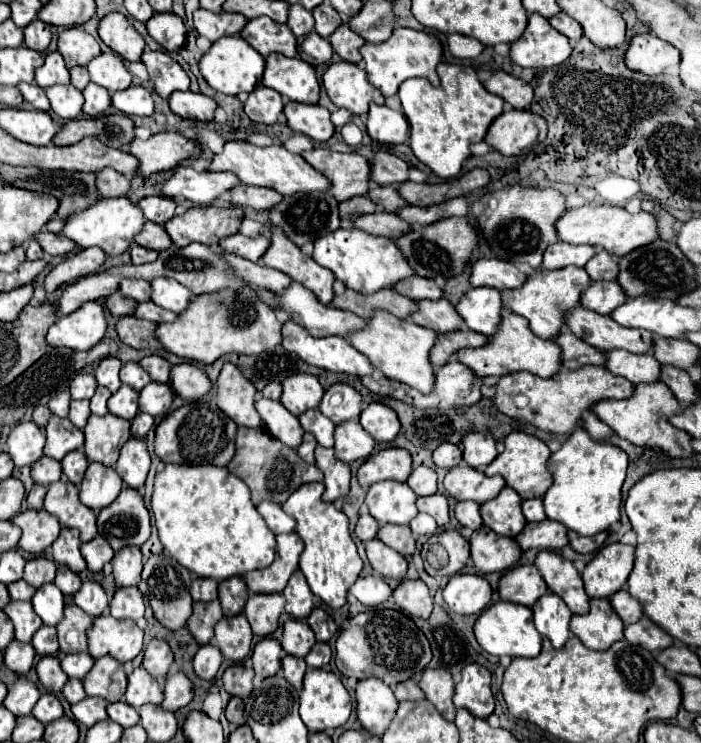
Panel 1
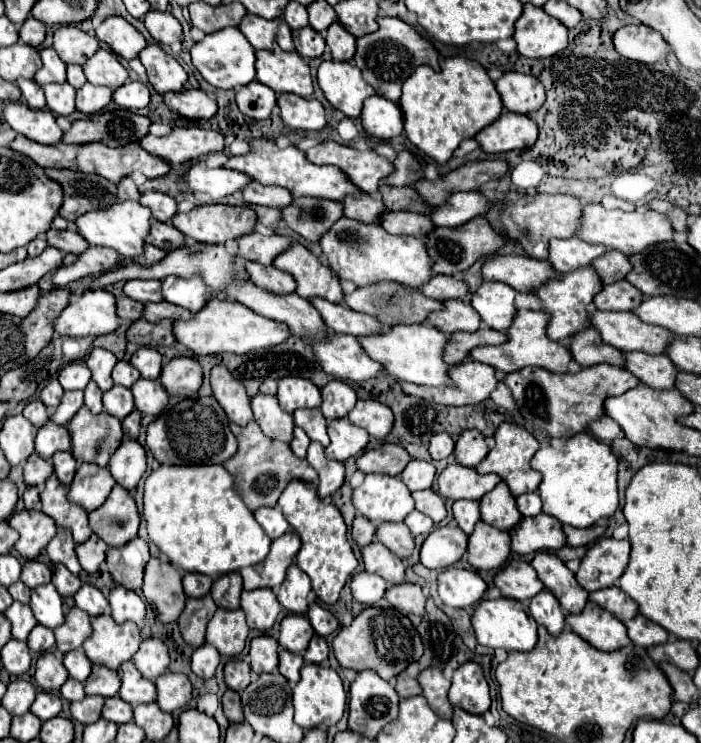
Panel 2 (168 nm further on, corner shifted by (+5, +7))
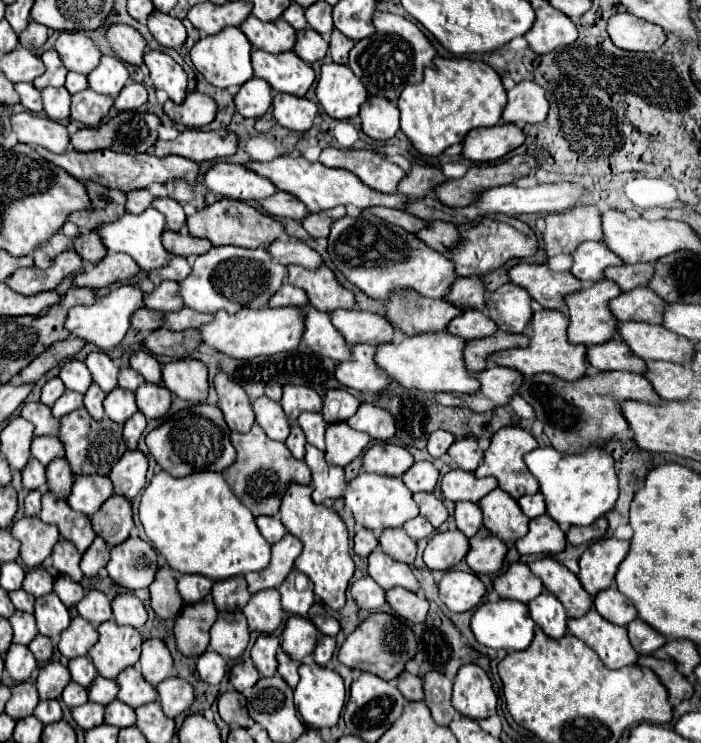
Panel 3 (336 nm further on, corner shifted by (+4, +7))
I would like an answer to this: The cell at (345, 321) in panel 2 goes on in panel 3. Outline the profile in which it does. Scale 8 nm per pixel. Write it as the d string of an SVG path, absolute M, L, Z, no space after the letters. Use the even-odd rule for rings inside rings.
M334 310L330 312L330 320L340 330L340 334L346 338L348 344L384 344L392 342L394 338L394 328L390 322L372 312L362 312L362 310Z

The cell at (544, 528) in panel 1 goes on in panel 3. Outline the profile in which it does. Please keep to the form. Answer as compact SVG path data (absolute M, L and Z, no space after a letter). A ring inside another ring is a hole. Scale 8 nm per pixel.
M548 514L532 518L528 534L516 540L516 550L520 554L558 554L564 548L566 536Z

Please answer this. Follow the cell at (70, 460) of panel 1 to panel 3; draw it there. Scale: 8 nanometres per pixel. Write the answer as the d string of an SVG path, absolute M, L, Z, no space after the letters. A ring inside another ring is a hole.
M56 458L46 466L46 478L48 478L48 488L58 496L58 498L68 498L72 484L74 484L74 474L68 466L66 458Z

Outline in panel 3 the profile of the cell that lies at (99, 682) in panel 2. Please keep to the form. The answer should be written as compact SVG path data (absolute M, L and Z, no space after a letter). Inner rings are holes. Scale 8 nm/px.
M96 676L94 682L88 686L88 698L92 702L98 702L98 704L110 704L118 694L118 684L116 680L110 680L110 678L104 678L104 676Z

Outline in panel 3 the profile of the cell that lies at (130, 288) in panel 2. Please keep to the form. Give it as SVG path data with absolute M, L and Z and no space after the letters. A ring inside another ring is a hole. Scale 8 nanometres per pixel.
M168 280L160 282L154 290L146 292L144 294L144 304L148 308L160 310L160 312L174 312L176 308L182 308L184 306L184 302L180 300L176 282L168 282Z

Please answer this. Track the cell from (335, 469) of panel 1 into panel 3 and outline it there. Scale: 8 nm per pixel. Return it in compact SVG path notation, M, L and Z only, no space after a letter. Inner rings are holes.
M306 444L306 458L304 462L312 470L312 500L320 504L326 498L340 498L344 492L344 470L326 464L324 452L320 452L316 446Z

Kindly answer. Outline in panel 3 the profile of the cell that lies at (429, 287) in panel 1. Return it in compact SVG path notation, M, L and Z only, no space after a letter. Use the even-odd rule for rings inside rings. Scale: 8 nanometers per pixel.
M478 276L472 278L456 278L444 296L446 302L456 304L458 308L480 308L486 312L486 288Z

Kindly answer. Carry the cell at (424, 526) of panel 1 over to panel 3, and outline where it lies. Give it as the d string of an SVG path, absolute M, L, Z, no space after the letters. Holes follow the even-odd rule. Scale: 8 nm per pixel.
M416 516L416 518L412 518L412 520L408 520L406 524L404 524L404 530L410 534L410 538L412 540L422 540L422 538L426 538L426 536L430 536L432 532L434 532L434 528L432 528L432 524L424 518L424 516Z

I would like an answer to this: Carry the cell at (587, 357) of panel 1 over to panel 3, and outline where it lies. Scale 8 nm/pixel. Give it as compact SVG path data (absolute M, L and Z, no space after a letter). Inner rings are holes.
M618 336L608 342L590 346L586 352L586 360L598 370L628 370L628 372L644 374L646 368L646 362L636 354L632 354L628 344Z

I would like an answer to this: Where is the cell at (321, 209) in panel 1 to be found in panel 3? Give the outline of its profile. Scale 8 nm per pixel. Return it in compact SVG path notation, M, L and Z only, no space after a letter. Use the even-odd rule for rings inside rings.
M336 206L330 210L322 210L322 212L312 212L306 218L302 218L300 224L312 238L328 238L330 224L334 220L340 220L344 214L346 214L344 206Z

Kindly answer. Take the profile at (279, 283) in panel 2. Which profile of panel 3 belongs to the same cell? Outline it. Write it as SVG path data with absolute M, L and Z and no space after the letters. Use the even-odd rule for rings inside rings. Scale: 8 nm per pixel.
M288 280L282 282L280 290L268 302L270 308L278 308L278 306L300 306L300 304L308 304L308 298L304 296L304 290L288 284Z

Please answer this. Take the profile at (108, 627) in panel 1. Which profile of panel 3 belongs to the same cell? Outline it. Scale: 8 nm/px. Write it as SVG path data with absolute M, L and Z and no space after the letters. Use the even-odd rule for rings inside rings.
M108 620L98 626L100 640L88 650L88 656L92 664L96 666L98 674L104 678L116 678L124 668L134 666L140 658L140 646L142 646L142 636L136 628L132 626L118 626L114 620Z

